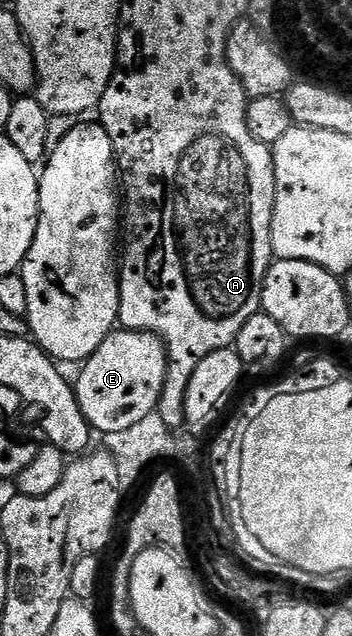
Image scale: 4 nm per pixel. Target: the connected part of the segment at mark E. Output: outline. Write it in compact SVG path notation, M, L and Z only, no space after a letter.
M115 330L102 343L96 351L91 354L87 360L81 365L82 373L76 379L76 391L78 393L78 404L82 408L82 413L86 415L86 421L90 423L91 429L95 433L105 434L108 432L119 432L120 430L128 430L128 426L136 426L136 422L140 422L140 418L148 418L150 412L155 411L158 407L158 399L162 393L162 387L166 381L166 347L162 345L162 339L154 336L150 332L131 332L129 330Z

